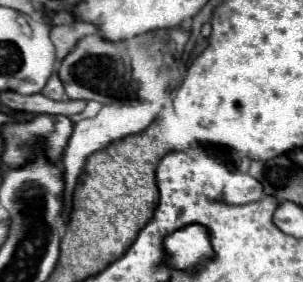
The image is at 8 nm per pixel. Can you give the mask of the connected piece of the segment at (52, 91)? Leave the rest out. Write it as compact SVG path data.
M53 73L53 75L51 75L51 79L47 81L47 85L43 87L41 93L43 93L45 97L53 99L53 101L61 101L61 99L65 97L65 89L63 89L63 83L61 83L61 79L59 79L59 73Z

